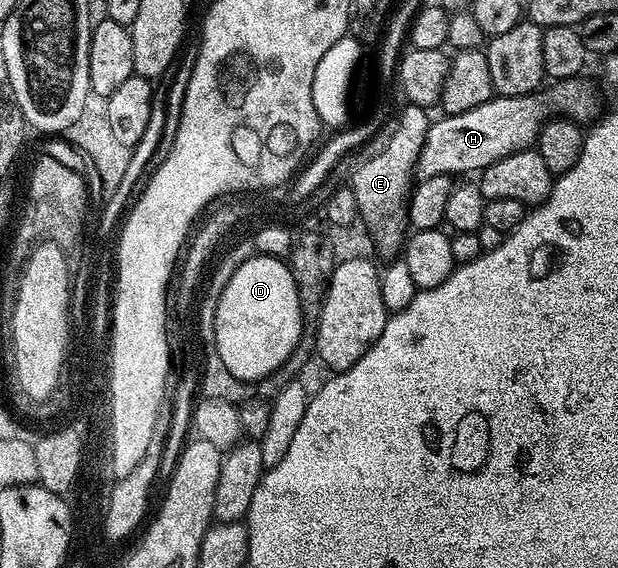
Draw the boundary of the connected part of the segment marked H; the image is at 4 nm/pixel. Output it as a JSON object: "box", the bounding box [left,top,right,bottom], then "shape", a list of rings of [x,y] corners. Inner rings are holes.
{"box":[416,75,602,180],"shape":[[[580,75],[568,77],[550,83],[550,88],[527,93],[526,96],[494,96],[483,106],[475,106],[463,114],[454,116],[442,115],[441,120],[434,119],[427,130],[427,138],[423,142],[423,150],[419,150],[417,159],[416,175],[421,180],[430,180],[436,176],[452,177],[453,172],[480,173],[482,168],[499,162],[499,158],[507,158],[516,152],[522,152],[525,148],[533,148],[537,143],[537,136],[541,133],[541,127],[550,118],[564,118],[576,122],[593,122],[602,115],[601,96],[597,88],[589,80],[583,80]]]}

